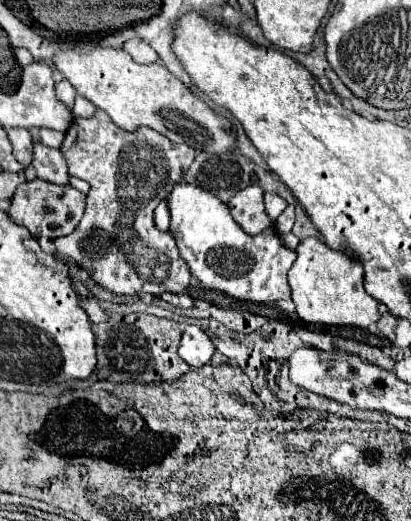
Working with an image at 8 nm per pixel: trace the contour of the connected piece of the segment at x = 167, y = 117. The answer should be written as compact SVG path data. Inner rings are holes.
M67 45L65 49L61 49L55 55L55 65L57 65L57 71L67 81L71 81L71 85L77 89L79 95L87 97L95 107L107 111L109 117L125 131L137 131L139 127L149 127L149 129L165 135L173 143L185 143L189 147L195 147L195 149L201 149L207 153L215 153L215 155L223 155L223 153L235 149L235 125L227 117L213 111L205 101L195 97L189 91L189 87L185 87L181 83L181 79L171 75L171 71L167 71L167 67L163 67L161 63L151 63L151 65L135 63L129 57L129 53L125 53L123 49L111 49L111 47L75 49L75 47Z

